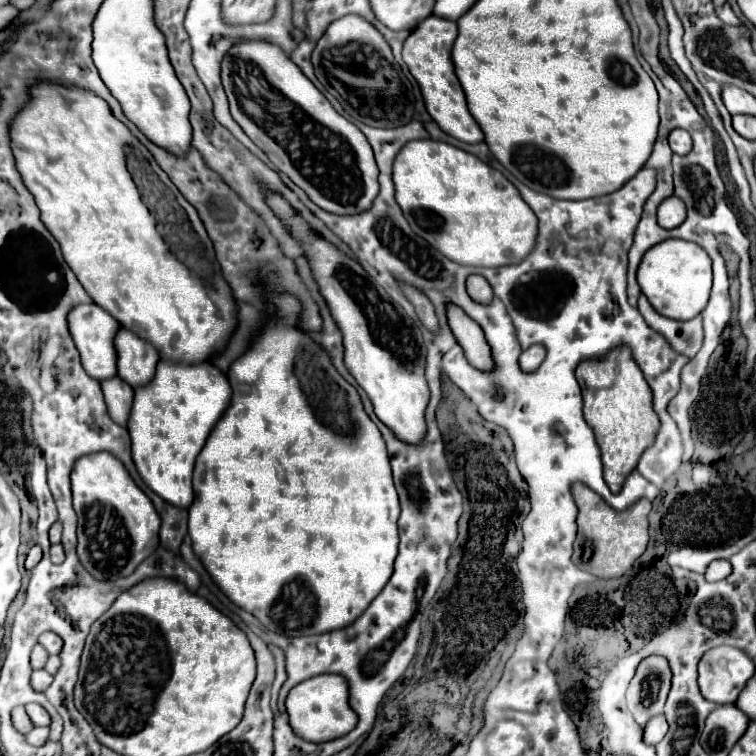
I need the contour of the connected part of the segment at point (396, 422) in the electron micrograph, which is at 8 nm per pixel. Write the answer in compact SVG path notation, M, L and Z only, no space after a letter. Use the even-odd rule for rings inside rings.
M270 194L270 206L274 206L274 210L290 222L290 226L294 224L294 234L306 242L306 256L310 258L314 278L330 306L330 312L334 314L334 320L338 322L338 328L344 334L344 364L356 378L358 386L368 394L374 414L394 432L398 440L420 446L426 436L424 412L430 400L428 382L424 378L426 344L420 328L408 314L402 314L398 304L394 306L384 288L372 282L358 262L350 260L330 242L314 234L308 224L304 224L302 218L296 216L286 202L282 202L282 198Z

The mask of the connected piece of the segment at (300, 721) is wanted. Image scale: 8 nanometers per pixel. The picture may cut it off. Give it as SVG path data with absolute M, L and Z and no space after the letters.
M320 674L294 686L286 698L286 710L294 732L308 742L326 742L354 730L358 716L348 702L348 682L338 674Z

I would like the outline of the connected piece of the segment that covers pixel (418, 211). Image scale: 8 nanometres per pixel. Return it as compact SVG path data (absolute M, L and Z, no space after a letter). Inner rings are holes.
M410 140L394 160L396 202L400 204L410 228L446 258L466 266L506 266L520 262L534 248L538 220L522 200L516 186L498 170L484 164L474 154L438 140Z

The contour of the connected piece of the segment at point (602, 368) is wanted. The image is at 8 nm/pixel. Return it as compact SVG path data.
M618 346L604 358L582 360L576 368L576 380L582 388L584 420L594 430L602 450L604 480L616 494L622 488L626 474L636 468L638 458L650 442L654 442L654 434L658 432L658 416L652 410L650 386L646 384L628 346Z

